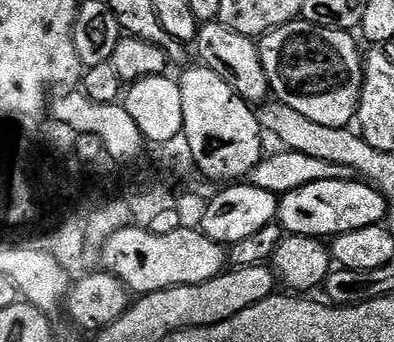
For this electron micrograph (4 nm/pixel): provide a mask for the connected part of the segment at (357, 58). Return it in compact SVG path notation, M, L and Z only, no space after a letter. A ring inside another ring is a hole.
M300 19L285 23L258 38L259 54L270 92L283 104L293 107L293 111L305 115L305 119L321 123L321 127L348 128L356 120L363 90L364 54L359 53L360 42L351 37L354 36L348 30L321 27Z

